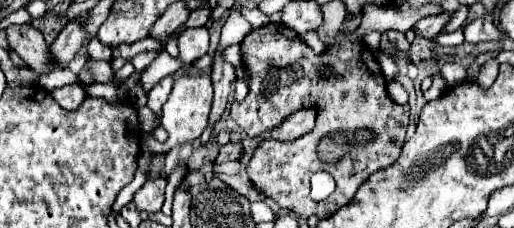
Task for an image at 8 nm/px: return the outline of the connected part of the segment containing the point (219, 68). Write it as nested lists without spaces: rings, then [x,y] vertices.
[[[222,54],[216,56],[214,66],[212,66],[212,86],[214,86],[214,100],[212,100],[212,112],[210,112],[210,122],[208,126],[214,128],[220,122],[222,112],[226,110],[228,104],[228,96],[232,92],[232,82],[236,80],[234,74],[234,66],[230,66],[228,62],[222,60]]]

